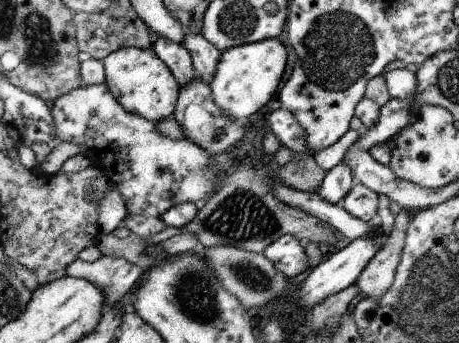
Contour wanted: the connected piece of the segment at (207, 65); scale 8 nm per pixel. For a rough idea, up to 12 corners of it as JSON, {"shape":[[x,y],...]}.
{"shape":[[185,32],[182,45],[196,75],[209,86],[222,52],[202,34]]}

